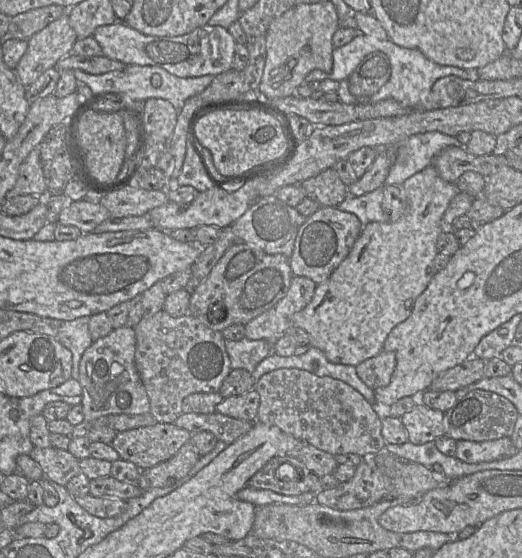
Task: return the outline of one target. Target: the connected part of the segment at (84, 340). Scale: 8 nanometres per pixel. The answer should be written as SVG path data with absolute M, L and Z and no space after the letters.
M90 316L63 321L55 337L72 353L71 378L79 380L79 364L84 351L93 343L89 331Z

